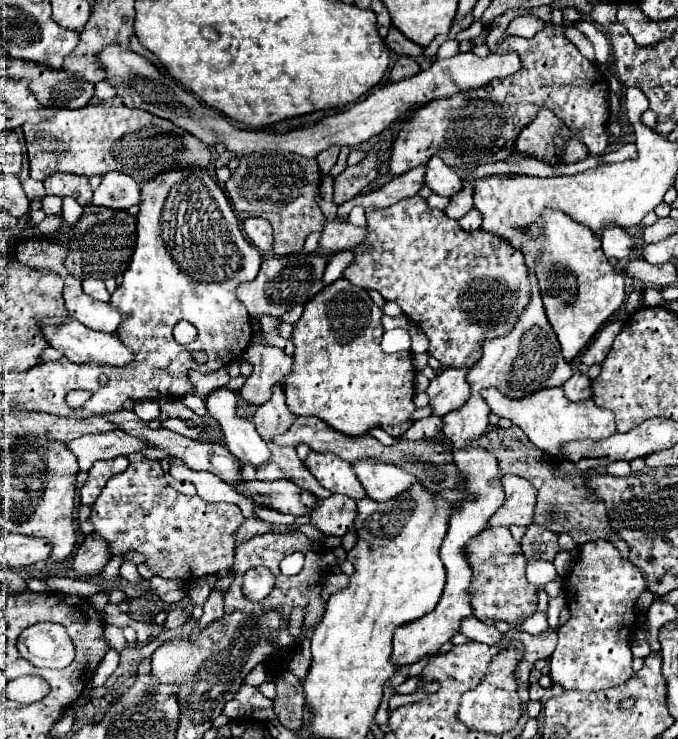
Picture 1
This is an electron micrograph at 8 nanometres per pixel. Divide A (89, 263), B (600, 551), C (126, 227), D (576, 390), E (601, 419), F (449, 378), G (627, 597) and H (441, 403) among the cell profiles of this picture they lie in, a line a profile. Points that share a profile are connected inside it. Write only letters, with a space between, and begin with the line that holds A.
A C
B G
D
E
F H

